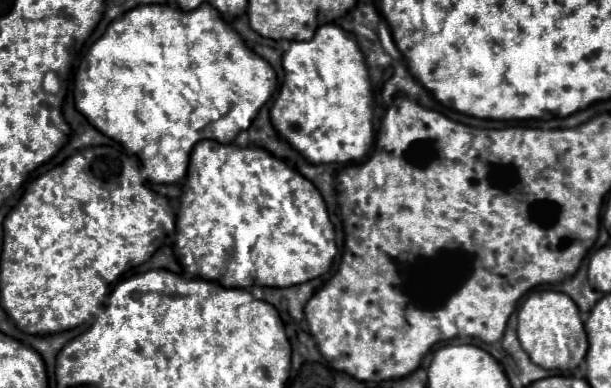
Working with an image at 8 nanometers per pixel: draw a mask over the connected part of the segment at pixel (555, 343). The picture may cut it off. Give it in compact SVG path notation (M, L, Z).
M535 290L519 310L517 334L529 358L547 370L573 370L585 358L589 342L577 304L563 292Z

